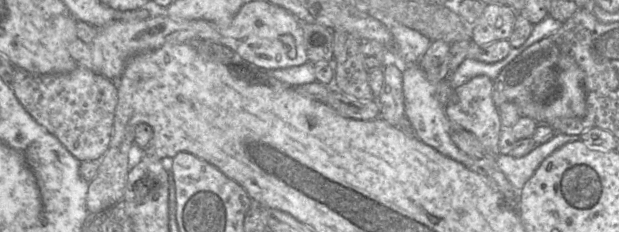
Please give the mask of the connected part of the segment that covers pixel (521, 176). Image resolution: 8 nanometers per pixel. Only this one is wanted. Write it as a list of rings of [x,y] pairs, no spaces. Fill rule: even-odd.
[[[556,133],[551,140],[537,146],[525,156],[515,158],[509,154],[499,154],[496,161],[512,186],[521,190],[546,157],[564,144],[578,140],[580,136]]]

